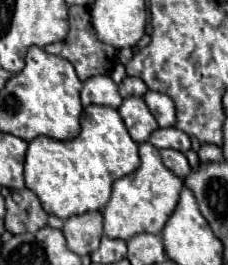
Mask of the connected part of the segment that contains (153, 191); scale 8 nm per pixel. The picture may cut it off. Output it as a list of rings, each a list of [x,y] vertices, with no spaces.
[[[151,143],[139,145],[139,157],[141,167],[113,183],[111,199],[103,207],[103,227],[107,237],[127,241],[137,233],[161,233],[177,207],[179,193],[183,191],[183,179],[161,163],[159,149],[155,149]]]

